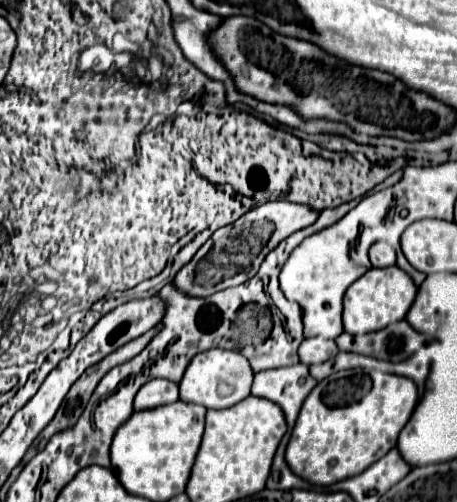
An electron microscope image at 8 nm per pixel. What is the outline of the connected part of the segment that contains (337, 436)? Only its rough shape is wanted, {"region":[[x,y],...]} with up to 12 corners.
{"region":[[335,372],[305,398],[287,466],[317,486],[397,444],[405,376]]}

